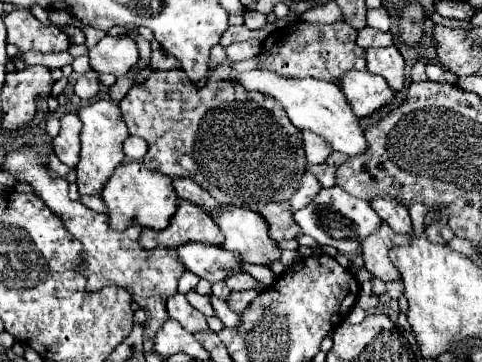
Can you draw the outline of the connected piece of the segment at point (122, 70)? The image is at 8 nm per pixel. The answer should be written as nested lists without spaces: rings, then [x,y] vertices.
[[[133,37],[101,39],[93,49],[89,49],[89,59],[91,67],[97,73],[111,73],[115,77],[123,77],[139,61],[139,49]]]

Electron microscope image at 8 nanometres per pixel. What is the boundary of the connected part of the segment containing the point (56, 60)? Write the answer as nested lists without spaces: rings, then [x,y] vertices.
[[[25,53],[23,55],[25,65],[43,65],[47,69],[61,69],[65,65],[71,65],[75,61],[73,55],[65,53]]]

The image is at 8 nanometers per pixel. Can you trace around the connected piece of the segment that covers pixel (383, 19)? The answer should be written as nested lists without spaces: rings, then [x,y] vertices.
[[[377,7],[377,9],[369,9],[367,11],[367,25],[377,27],[377,29],[389,29],[389,13],[385,7]]]

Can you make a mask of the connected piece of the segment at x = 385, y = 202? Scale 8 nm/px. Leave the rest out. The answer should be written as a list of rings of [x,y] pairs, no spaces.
[[[379,197],[371,201],[371,207],[395,233],[403,233],[403,235],[411,233],[411,217],[401,203],[395,203],[393,199],[387,199],[387,197]]]

